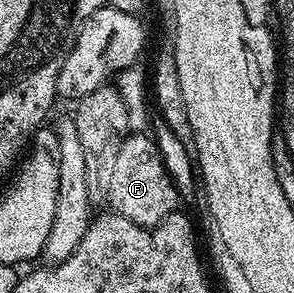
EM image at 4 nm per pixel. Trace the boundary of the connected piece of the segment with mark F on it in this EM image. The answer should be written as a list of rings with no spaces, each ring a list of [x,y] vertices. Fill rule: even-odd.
[[[133,132],[124,137],[118,157],[115,160],[114,175],[111,176],[107,204],[111,212],[130,219],[147,229],[162,223],[172,213],[177,212],[178,194],[159,153],[159,147],[151,136]]]

